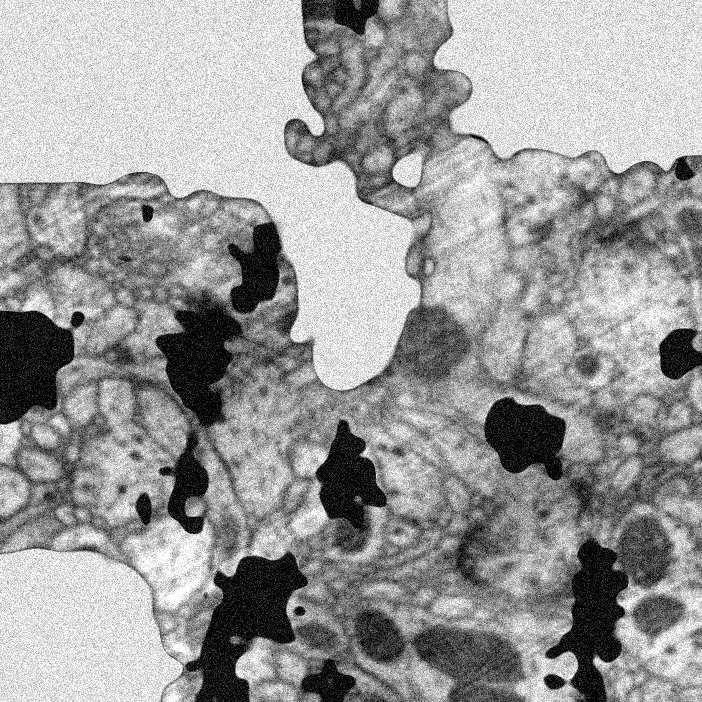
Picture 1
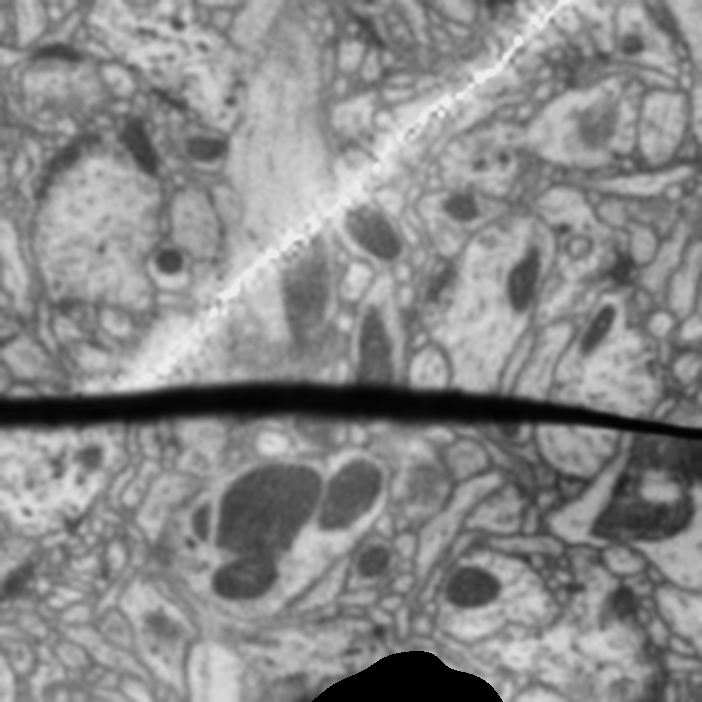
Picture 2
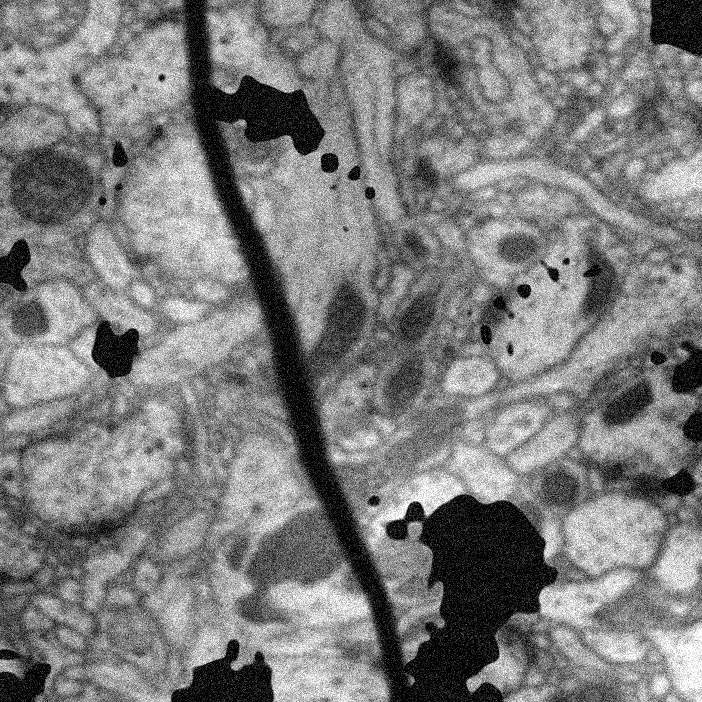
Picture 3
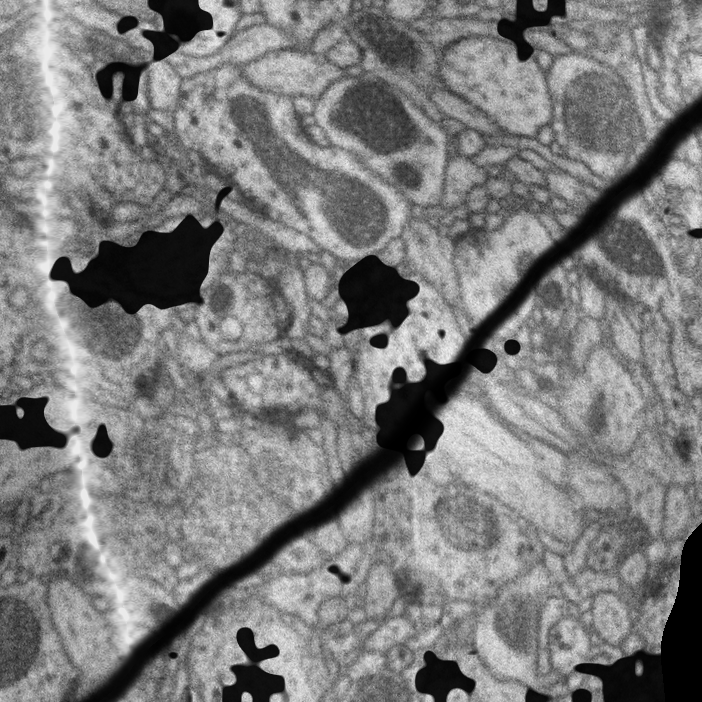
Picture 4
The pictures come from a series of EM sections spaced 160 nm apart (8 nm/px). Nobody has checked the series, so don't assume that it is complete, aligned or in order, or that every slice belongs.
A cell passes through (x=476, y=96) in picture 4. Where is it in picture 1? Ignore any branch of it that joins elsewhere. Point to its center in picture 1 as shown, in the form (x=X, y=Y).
(x=170, y=555)

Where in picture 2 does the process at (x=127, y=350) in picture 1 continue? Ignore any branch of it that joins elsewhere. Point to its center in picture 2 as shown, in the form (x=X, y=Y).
(x=573, y=287)

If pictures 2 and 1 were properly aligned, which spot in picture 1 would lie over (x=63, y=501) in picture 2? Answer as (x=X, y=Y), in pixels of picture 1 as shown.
(x=678, y=651)

